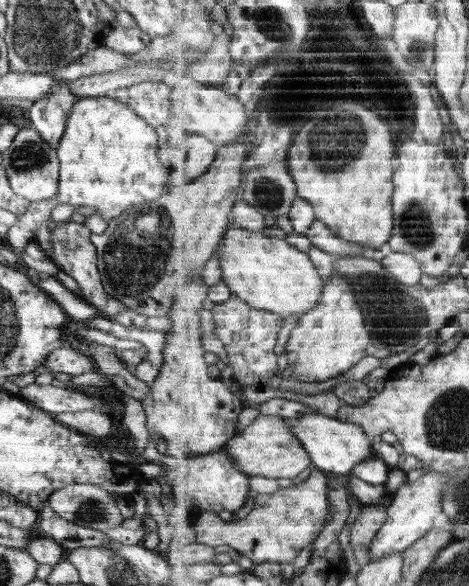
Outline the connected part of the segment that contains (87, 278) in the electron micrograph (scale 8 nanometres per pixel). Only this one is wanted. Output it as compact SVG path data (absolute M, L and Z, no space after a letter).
M69 221L53 224L50 232L49 243L51 243L51 249L54 251L50 259L60 271L63 271L77 282L79 289L82 291L81 297L85 301L93 304L98 309L99 314L114 319L126 306L104 290L97 266L97 250L91 242L92 233L90 230L84 224Z

